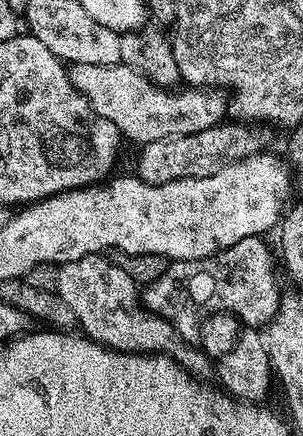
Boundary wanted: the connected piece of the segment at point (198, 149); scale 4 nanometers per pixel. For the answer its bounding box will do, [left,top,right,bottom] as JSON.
[136,122,266,184]

